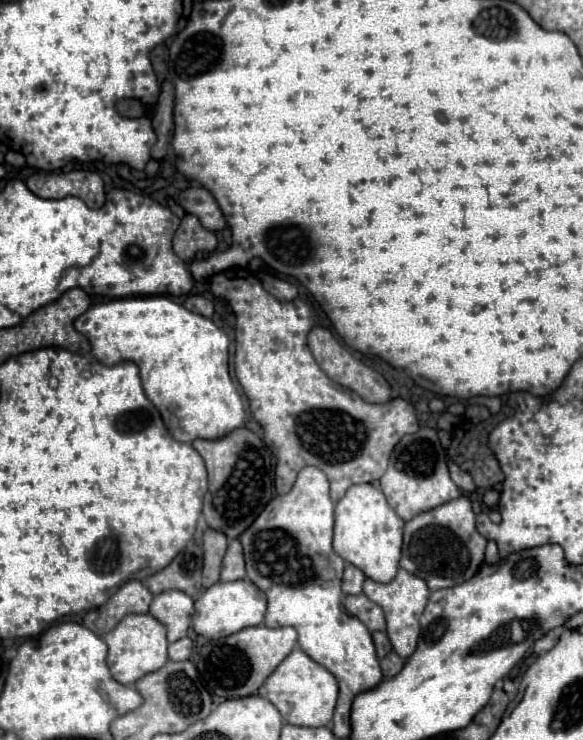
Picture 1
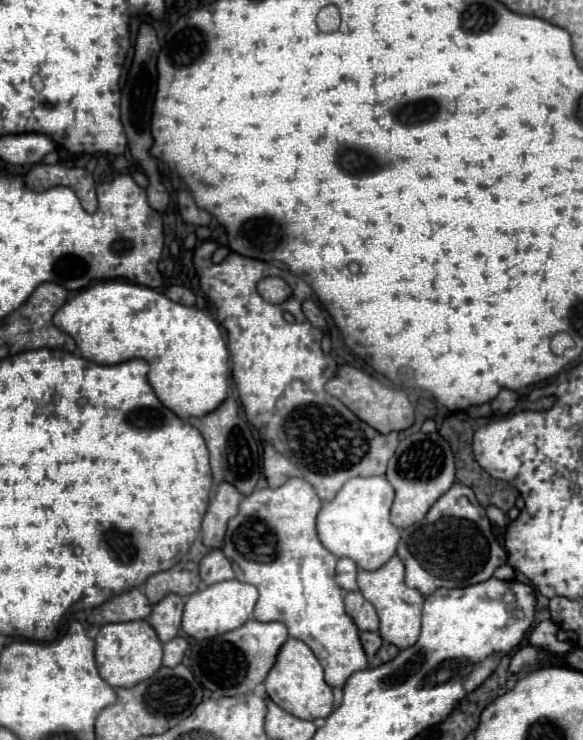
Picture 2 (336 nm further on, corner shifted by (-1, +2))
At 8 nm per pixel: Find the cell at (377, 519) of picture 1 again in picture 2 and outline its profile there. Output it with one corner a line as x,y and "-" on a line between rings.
384,475
380,477
354,477
336,493
336,497
322,505
316,531
322,545
336,557
352,559
360,569
378,569
394,553
400,541
400,531
390,523
390,507
394,489

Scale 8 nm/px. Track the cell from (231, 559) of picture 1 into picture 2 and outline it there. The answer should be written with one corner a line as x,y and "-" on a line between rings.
212,549
208,555
202,557
200,561
200,579
206,585
214,585
220,581
234,579
234,571
230,561
226,561
224,553
220,549

